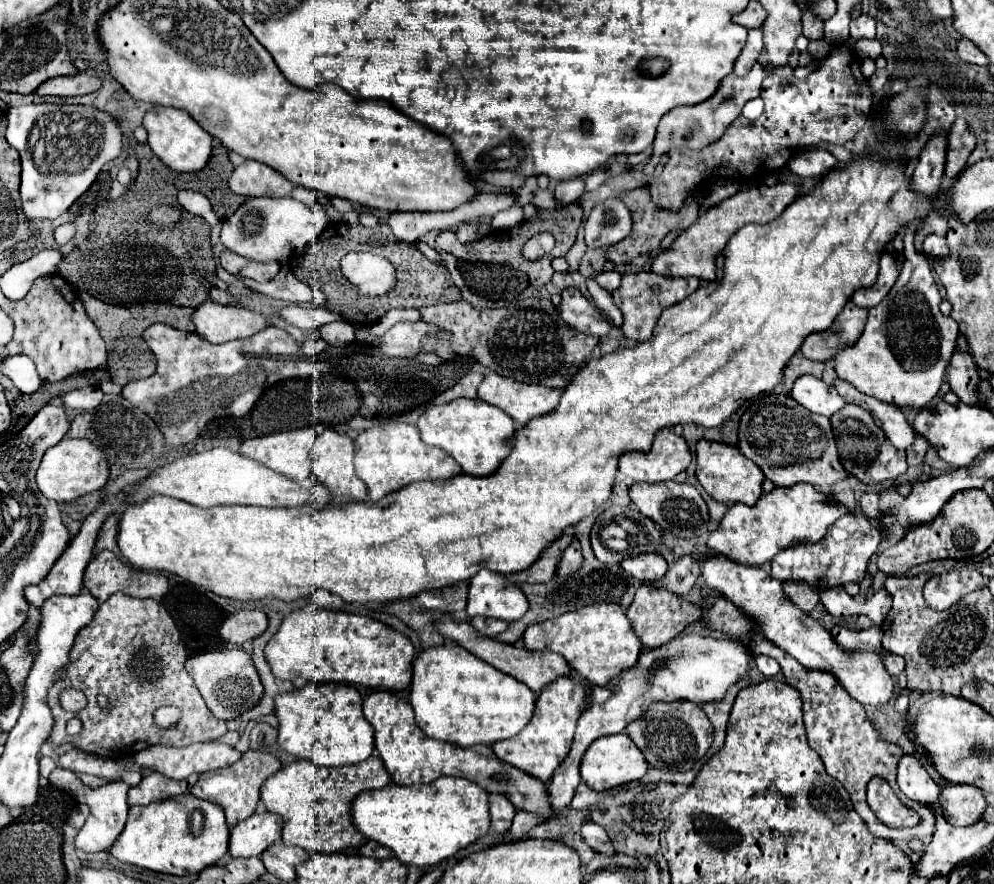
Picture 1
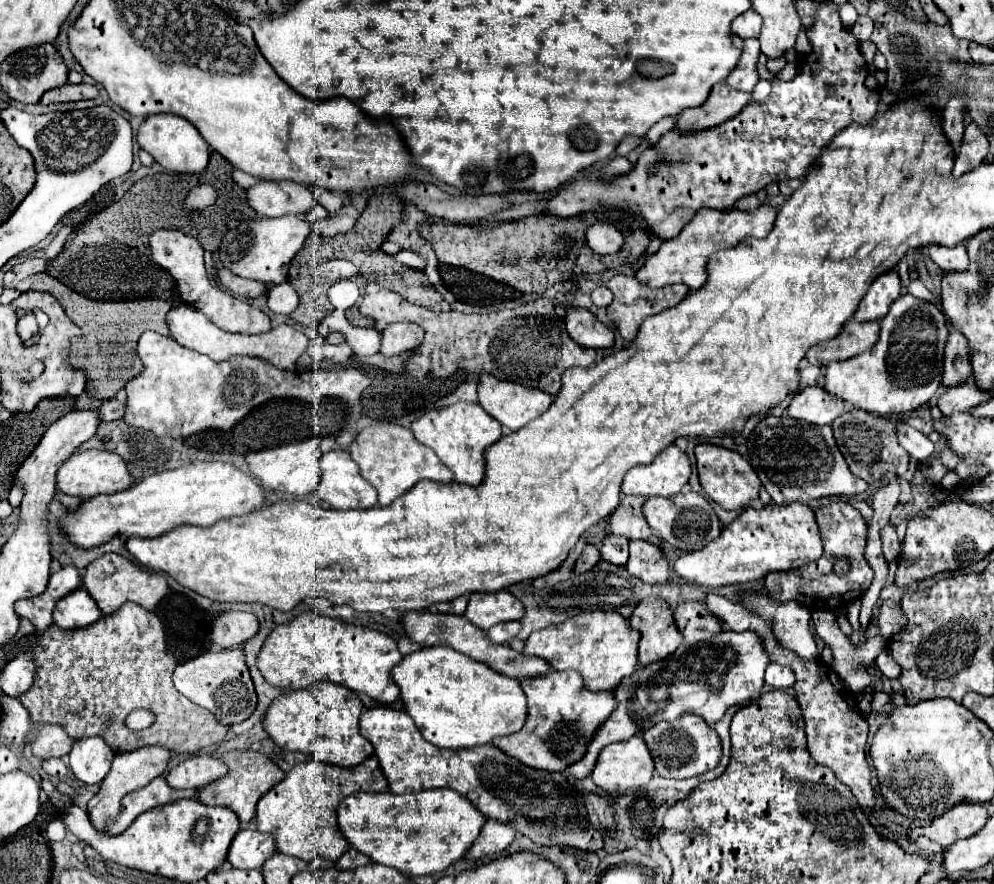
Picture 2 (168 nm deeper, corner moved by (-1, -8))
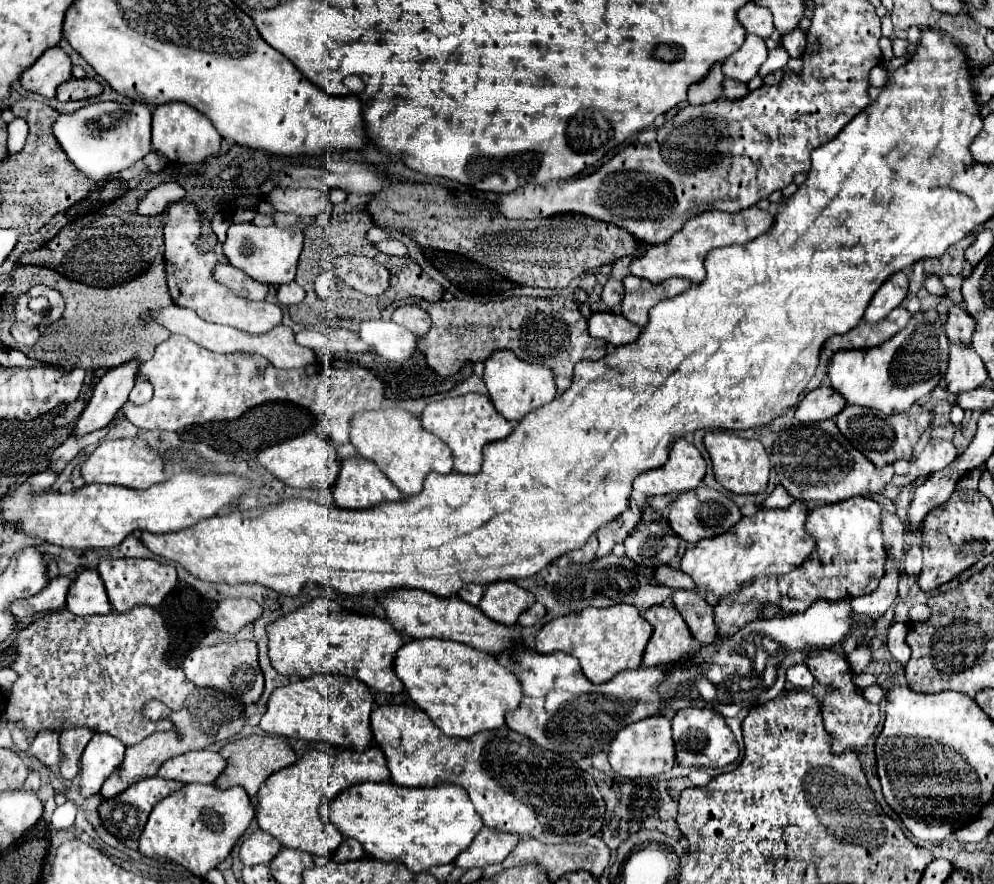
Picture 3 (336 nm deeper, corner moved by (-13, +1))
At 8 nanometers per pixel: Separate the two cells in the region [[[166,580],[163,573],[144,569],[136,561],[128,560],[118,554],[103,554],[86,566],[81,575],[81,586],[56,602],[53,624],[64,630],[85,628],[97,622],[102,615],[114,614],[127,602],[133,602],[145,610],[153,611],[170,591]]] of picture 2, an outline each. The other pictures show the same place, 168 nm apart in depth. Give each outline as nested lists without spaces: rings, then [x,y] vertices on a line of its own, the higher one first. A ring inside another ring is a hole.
[[[113,553],[103,554],[90,562],[81,575],[82,587],[88,590],[88,594],[92,596],[103,615],[114,614],[127,602],[133,602],[145,610],[155,610],[157,604],[170,591],[166,580],[163,573],[149,571],[136,561]]]
[[[81,585],[56,602],[53,610],[53,624],[64,630],[85,628],[97,622],[102,615],[100,608],[88,594],[88,590]]]

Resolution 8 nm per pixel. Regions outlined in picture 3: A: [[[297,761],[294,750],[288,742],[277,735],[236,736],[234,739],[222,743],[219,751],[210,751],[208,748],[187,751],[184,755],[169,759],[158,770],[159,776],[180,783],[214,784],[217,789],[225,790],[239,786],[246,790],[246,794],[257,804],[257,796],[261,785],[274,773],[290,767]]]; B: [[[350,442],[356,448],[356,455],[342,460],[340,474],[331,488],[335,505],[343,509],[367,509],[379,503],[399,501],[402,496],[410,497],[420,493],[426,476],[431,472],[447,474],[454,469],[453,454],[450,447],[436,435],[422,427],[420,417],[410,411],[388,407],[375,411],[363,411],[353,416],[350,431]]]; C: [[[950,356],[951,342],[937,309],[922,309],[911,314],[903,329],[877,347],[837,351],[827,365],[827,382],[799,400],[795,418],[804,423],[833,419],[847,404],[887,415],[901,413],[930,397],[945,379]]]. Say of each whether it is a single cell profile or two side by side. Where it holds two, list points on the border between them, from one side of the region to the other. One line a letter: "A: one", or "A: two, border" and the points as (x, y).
A: two, border (219, 751), (226, 764), (214, 783)
B: two, border (357, 454), (369, 459), (403, 495)
C: two, border (827, 381), (845, 398), (847, 403)

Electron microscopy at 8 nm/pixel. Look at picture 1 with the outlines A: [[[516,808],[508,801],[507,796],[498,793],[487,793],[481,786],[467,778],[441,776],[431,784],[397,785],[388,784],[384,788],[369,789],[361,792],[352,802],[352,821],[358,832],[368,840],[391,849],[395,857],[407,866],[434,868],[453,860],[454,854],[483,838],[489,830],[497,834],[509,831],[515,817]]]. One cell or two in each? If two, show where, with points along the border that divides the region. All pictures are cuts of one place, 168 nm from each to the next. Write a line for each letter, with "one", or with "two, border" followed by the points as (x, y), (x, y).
A: two, border (489, 793), (489, 811), (490, 829)

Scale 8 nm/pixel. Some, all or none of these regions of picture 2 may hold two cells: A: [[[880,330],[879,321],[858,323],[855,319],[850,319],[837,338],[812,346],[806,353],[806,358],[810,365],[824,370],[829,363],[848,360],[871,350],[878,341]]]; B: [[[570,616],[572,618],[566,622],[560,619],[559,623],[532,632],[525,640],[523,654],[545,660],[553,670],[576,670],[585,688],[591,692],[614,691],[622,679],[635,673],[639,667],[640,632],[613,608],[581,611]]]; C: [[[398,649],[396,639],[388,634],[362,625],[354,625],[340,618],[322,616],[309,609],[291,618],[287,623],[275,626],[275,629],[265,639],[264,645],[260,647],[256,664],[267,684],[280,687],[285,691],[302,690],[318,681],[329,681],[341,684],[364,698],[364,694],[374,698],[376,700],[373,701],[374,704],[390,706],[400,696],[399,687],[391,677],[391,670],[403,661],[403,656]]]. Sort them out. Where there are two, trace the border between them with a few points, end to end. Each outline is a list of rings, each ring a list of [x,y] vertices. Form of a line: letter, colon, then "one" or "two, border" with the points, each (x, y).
A: one
B: one
C: one

